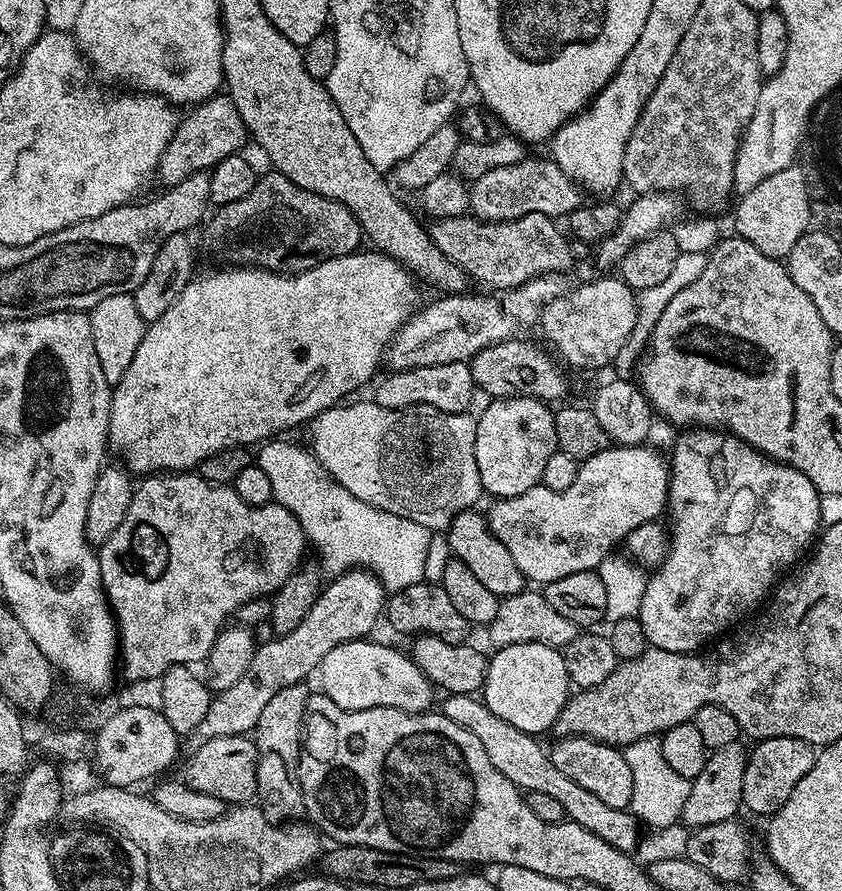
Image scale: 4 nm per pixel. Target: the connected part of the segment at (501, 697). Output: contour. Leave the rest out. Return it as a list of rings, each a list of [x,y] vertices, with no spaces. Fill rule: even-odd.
[[[515,644],[491,653],[484,675],[482,699],[494,715],[518,726],[518,730],[541,734],[555,725],[570,699],[570,681],[561,649],[545,644]]]

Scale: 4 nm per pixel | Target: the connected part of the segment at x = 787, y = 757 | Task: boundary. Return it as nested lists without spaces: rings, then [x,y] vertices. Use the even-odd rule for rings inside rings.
[[[770,738],[753,743],[748,752],[746,772],[742,774],[741,805],[749,808],[756,816],[771,818],[784,805],[786,798],[790,798],[794,786],[806,778],[810,766],[814,766],[817,749],[807,744],[802,738]]]

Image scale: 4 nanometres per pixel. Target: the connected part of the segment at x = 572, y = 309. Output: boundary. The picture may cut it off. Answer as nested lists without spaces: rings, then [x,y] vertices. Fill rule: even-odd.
[[[612,276],[605,280],[592,280],[581,288],[573,287],[542,310],[539,331],[544,331],[545,338],[556,347],[555,355],[569,369],[604,368],[607,364],[609,367],[634,330],[637,293],[629,284]]]

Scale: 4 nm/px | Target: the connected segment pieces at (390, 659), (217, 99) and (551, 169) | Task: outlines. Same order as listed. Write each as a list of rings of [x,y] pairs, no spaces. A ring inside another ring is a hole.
[[[375,639],[351,640],[342,646],[334,646],[326,658],[322,658],[318,669],[323,695],[328,696],[342,710],[366,710],[367,708],[401,708],[404,712],[427,712],[433,707],[434,685],[413,662],[411,655],[399,652],[388,644],[375,644]]]
[[[227,94],[212,96],[204,101],[203,104],[195,105],[189,112],[192,113],[185,120],[183,117],[177,123],[176,132],[170,138],[170,142],[160,159],[158,180],[161,180],[161,185],[171,186],[182,182],[182,178],[190,178],[190,174],[195,172],[208,172],[215,164],[222,162],[222,158],[237,155],[243,149],[240,147],[243,146],[244,140],[246,141],[246,133],[244,131],[244,123],[242,122],[242,114],[238,114],[238,106],[234,106],[234,102]]]
[[[525,158],[514,166],[498,166],[498,170],[490,170],[490,174],[482,174],[482,178],[470,184],[470,212],[480,220],[513,220],[535,212],[564,218],[581,203],[580,185],[575,184],[551,158]]]

